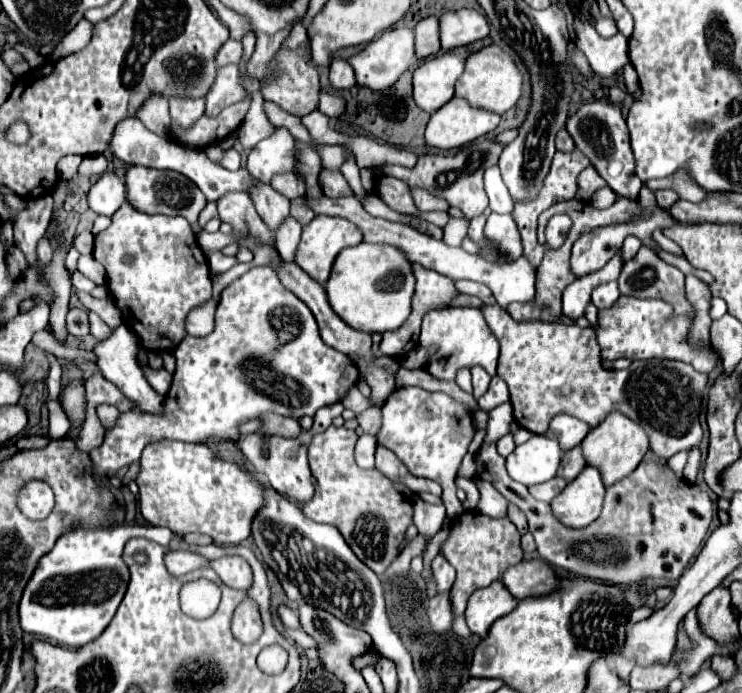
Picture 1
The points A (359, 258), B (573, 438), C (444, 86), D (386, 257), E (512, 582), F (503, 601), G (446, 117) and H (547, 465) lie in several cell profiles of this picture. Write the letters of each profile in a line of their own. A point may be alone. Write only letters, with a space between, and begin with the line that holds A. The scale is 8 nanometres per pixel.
A D
B
C
E
F
G
H

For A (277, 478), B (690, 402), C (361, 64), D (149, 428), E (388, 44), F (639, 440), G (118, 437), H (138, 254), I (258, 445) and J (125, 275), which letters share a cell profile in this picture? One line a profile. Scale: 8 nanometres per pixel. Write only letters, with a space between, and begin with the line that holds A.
A I
B
C E
D G
F
H J

